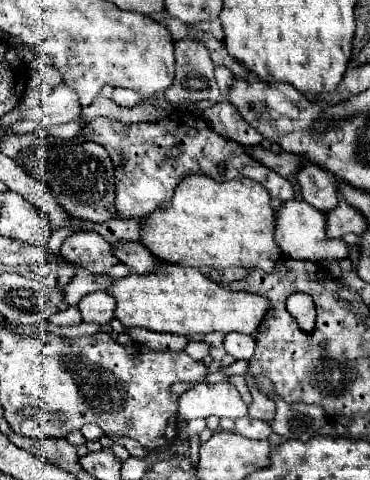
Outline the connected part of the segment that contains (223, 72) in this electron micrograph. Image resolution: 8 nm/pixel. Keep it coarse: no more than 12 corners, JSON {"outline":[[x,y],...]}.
{"outline":[[226,66],[216,68],[222,94],[232,88],[232,74]]}

